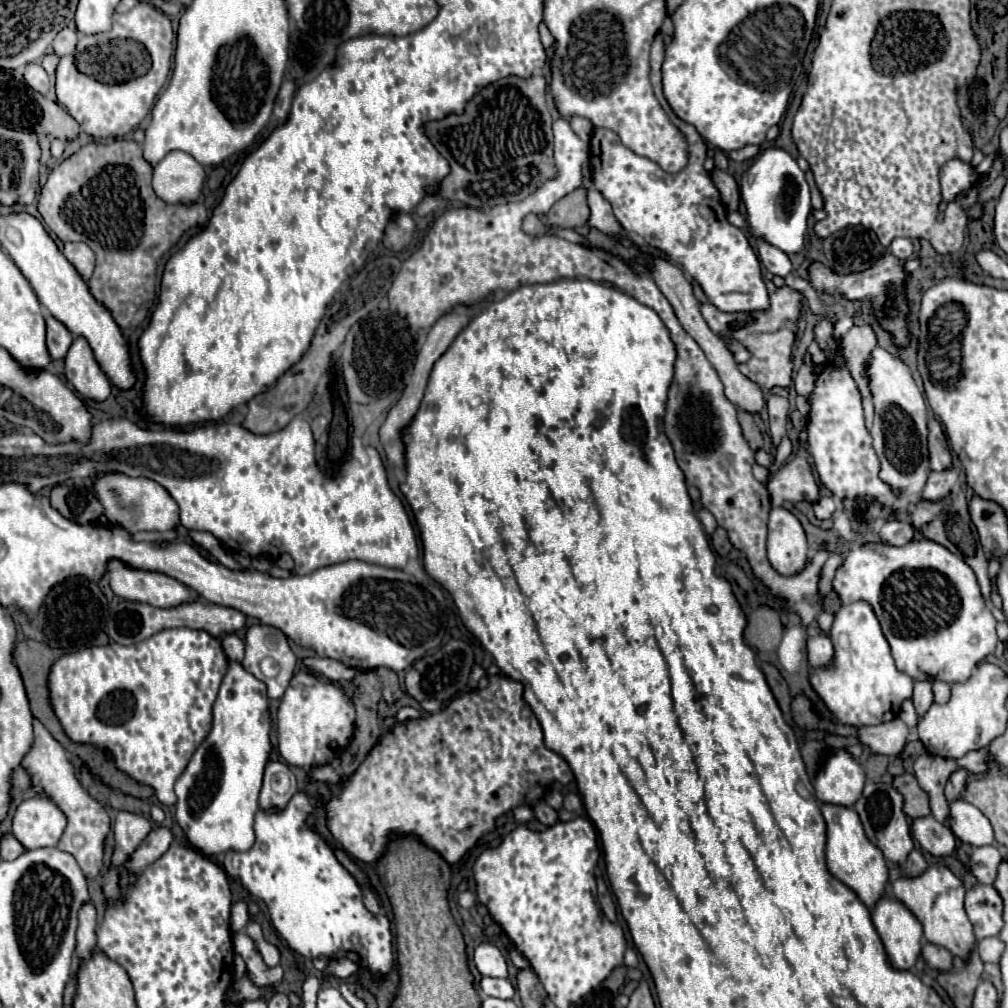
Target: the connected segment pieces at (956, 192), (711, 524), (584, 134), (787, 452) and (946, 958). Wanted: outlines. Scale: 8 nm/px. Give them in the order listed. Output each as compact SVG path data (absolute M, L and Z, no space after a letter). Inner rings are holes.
M951 158L939 170L939 182L941 182L943 202L945 204L955 202L957 196L965 194L979 180L981 180L981 174L975 172L975 166L971 162L963 162L959 158Z
M703 508L703 510L699 510L699 514L697 514L697 516L699 516L701 524L705 526L705 532L707 532L707 534L713 534L713 532L715 532L715 528L717 528L717 522L715 522L713 514L711 514L709 510L705 510L705 508Z
M573 116L573 118L569 120L569 124L571 124L571 128L575 130L575 134L579 134L579 138L581 138L581 140L589 142L589 138L591 138L591 132L593 132L593 124L591 124L587 118Z
M785 436L785 438L781 440L781 444L777 446L777 454L775 454L775 462L773 462L773 466L771 466L771 472L777 472L777 470L781 468L781 464L791 456L791 452L793 452L793 444L791 444L791 440Z
M925 944L923 946L923 958L935 970L943 970L943 972L951 972L953 970L953 954L943 946Z

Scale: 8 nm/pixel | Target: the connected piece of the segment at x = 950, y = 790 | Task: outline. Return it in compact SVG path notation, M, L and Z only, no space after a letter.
M957 770L957 772L949 778L949 782L947 782L947 786L945 786L945 798L947 798L949 804L955 802L955 800L961 796L961 792L965 790L967 776L969 776L969 774L967 774L965 770Z

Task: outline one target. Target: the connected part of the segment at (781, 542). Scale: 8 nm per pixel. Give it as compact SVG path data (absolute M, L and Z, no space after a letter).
M783 506L773 507L768 519L767 558L773 568L791 576L807 564L807 538L801 522Z

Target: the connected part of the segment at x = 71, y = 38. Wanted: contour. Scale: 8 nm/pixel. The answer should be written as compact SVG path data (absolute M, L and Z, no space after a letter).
M63 28L55 40L53 40L53 50L57 56L65 56L65 54L71 54L71 50L75 50L77 46L77 40L79 40L79 34L75 28Z

